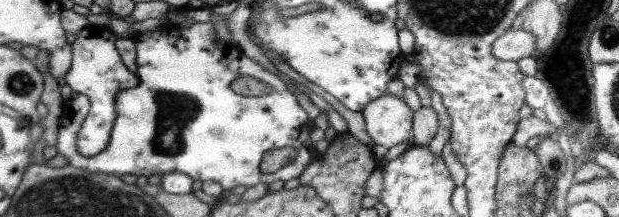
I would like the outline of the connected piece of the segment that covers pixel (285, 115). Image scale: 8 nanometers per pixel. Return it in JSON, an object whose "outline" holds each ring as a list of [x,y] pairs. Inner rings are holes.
{"outline":[[[211,21],[204,23],[195,22],[188,28],[178,27],[172,23],[166,23],[155,31],[139,32],[134,34],[132,37],[133,40],[135,40],[136,62],[138,65],[136,74],[138,76],[138,84],[135,87],[131,87],[131,89],[121,89],[121,91],[119,91],[119,99],[117,99],[116,109],[117,121],[112,128],[110,134],[111,139],[107,150],[97,153],[97,155],[93,155],[92,157],[84,157],[77,152],[76,136],[90,109],[90,100],[86,96],[80,98],[78,103],[75,103],[71,109],[67,111],[65,119],[61,122],[61,127],[58,129],[58,135],[56,136],[57,144],[53,149],[57,151],[57,155],[63,155],[71,167],[87,169],[87,171],[91,171],[91,173],[95,173],[95,171],[97,171],[97,173],[101,173],[101,171],[103,171],[103,173],[119,173],[119,175],[129,175],[129,173],[131,173],[131,175],[147,175],[147,177],[155,175],[155,173],[163,176],[164,174],[171,172],[181,172],[189,175],[189,177],[193,178],[193,181],[199,180],[204,182],[207,180],[215,180],[215,182],[220,183],[225,195],[229,194],[229,192],[238,185],[251,188],[261,182],[267,184],[275,180],[285,182],[289,181],[289,179],[295,179],[295,177],[299,178],[299,175],[305,171],[305,167],[307,167],[311,161],[313,147],[311,145],[310,136],[315,128],[313,123],[310,122],[310,117],[307,115],[307,112],[303,107],[301,107],[301,105],[299,105],[299,101],[295,99],[295,95],[287,89],[287,85],[285,85],[279,77],[271,75],[269,71],[261,69],[255,61],[251,61],[249,57],[241,55],[241,53],[239,53],[239,49],[237,49],[235,45],[217,38],[215,27]],[[239,77],[253,77],[253,79],[259,79],[259,81],[267,83],[267,85],[271,87],[271,91],[269,91],[269,93],[265,93],[265,95],[261,95],[261,97],[245,97],[245,95],[239,95],[239,93],[235,93],[235,91],[231,89],[231,82],[235,81],[235,79],[239,79]],[[282,148],[291,148],[294,150],[294,158],[292,161],[273,173],[261,171],[260,164],[262,163],[262,156],[269,151]]]}

